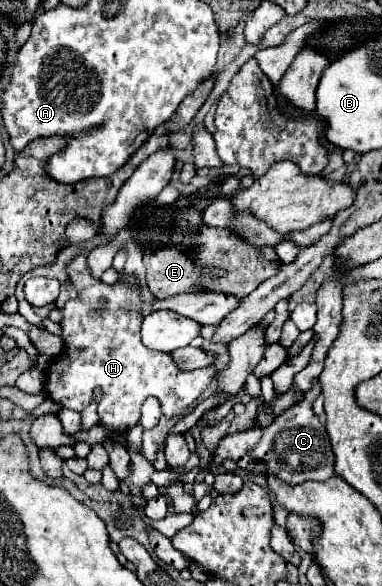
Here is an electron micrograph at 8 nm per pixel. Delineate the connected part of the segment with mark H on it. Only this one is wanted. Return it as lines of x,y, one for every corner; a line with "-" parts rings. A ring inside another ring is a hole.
82,250
68,264
68,278
78,290
78,298
68,300
62,308
60,338
64,350
54,356
44,370
44,394
58,406
82,412
92,402
94,388
102,388
104,396
98,404
100,424
112,434
126,434
140,422
140,406
148,396
156,396
162,402
162,412
168,414
168,418
176,418
212,384
218,374
216,366
190,372
180,370
170,354
148,350
142,344
140,324
146,302
136,276
106,284
90,274
88,254
-
100,300
108,302
102,314
96,312

